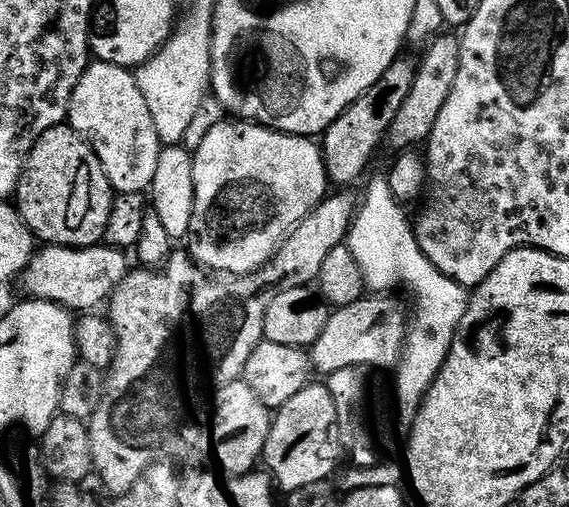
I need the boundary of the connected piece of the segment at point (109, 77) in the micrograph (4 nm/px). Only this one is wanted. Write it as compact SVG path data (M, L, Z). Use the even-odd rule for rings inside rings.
M91 61L84 68L80 80L76 80L76 88L72 88L68 124L84 141L90 143L92 152L96 152L110 181L111 191L123 194L142 192L149 187L156 172L160 143L156 136L156 128L152 124L152 116L148 116L148 104L144 104L144 96L140 96L140 88L127 67L117 66L111 62Z

